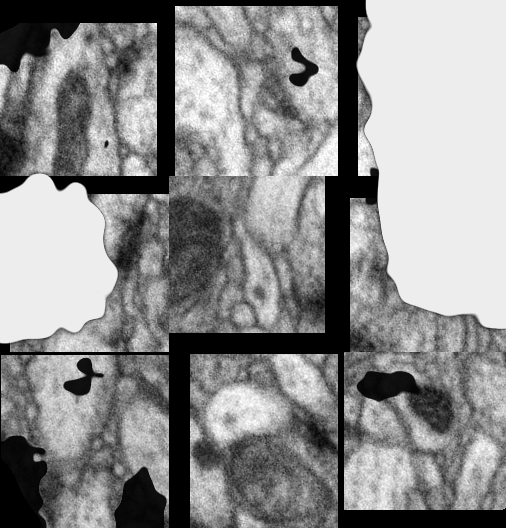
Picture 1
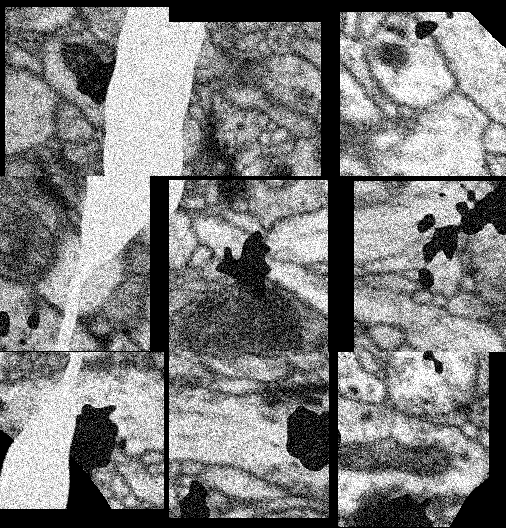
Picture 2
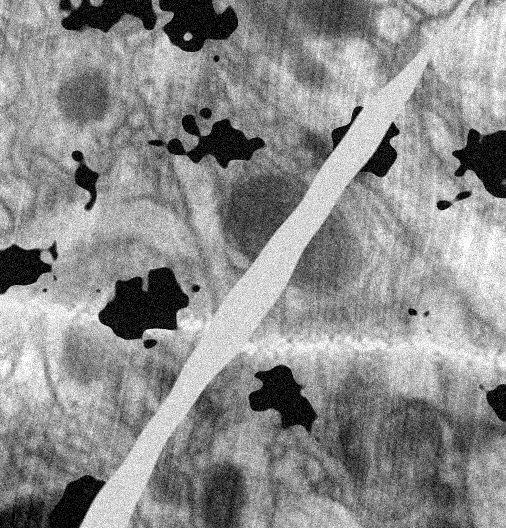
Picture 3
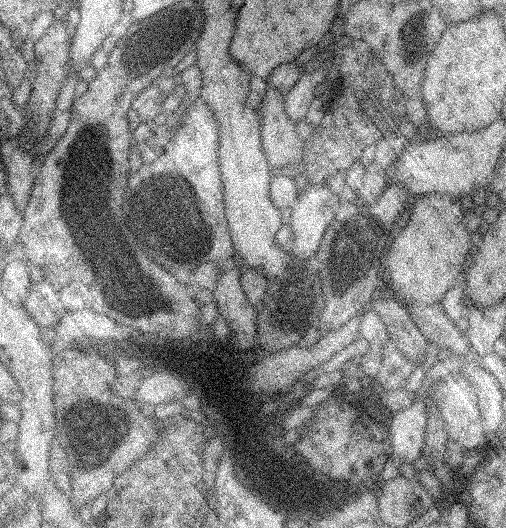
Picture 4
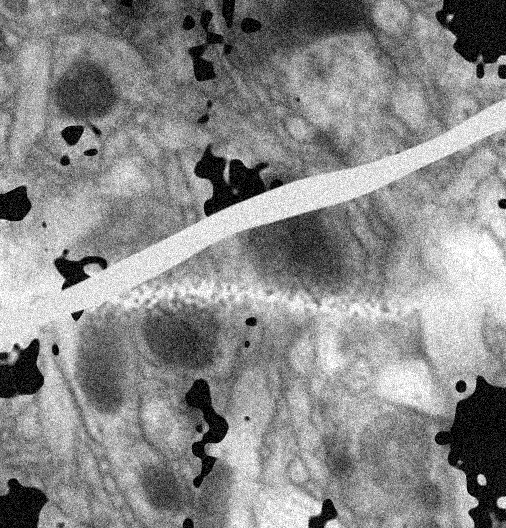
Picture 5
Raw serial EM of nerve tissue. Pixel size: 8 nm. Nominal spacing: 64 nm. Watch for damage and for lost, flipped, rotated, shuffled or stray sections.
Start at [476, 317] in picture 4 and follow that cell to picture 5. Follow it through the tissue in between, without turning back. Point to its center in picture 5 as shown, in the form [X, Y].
[490, 199]

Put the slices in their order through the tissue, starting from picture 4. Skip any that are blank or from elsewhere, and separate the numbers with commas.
4, 5, 3, 2, 1

